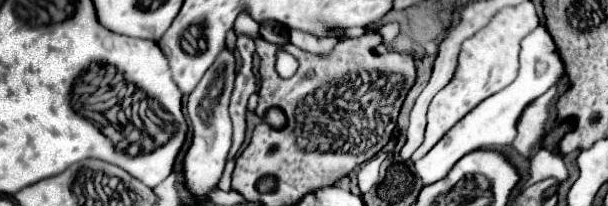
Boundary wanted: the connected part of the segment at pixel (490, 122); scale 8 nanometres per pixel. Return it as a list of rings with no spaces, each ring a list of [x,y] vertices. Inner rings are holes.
[[[544,25],[536,27],[532,33],[528,33],[522,41],[520,49],[520,73],[514,83],[510,83],[506,89],[498,91],[496,95],[484,99],[476,109],[472,109],[460,123],[456,123],[422,159],[414,163],[418,179],[422,179],[422,185],[432,185],[440,179],[444,179],[450,169],[468,153],[474,149],[490,147],[490,149],[508,149],[510,143],[516,137],[516,121],[524,107],[540,97],[546,89],[556,85],[556,81],[564,75],[564,65],[560,57],[556,57],[556,47],[552,43],[552,37],[544,29]]]

